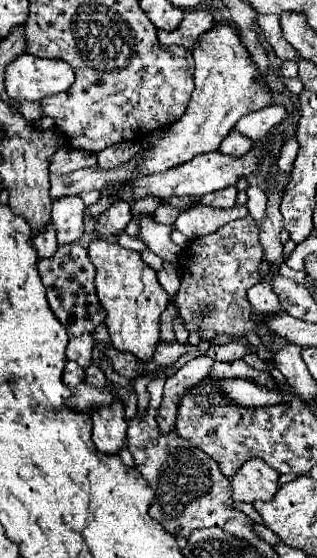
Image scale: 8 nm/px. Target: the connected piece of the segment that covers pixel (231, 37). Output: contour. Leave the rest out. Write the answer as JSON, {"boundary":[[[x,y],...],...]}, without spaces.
{"boundary":[[[225,23],[217,25],[215,29],[211,29],[199,39],[193,51],[193,59],[195,59],[195,89],[191,93],[187,111],[177,123],[167,127],[159,135],[159,139],[155,139],[151,145],[143,145],[141,149],[143,157],[139,161],[139,171],[131,175],[131,179],[125,179],[119,183],[107,183],[107,187],[103,187],[99,201],[85,209],[85,213],[89,213],[93,219],[97,219],[103,211],[107,211],[113,203],[123,201],[119,193],[123,191],[123,187],[133,183],[137,177],[163,173],[167,169],[173,169],[181,163],[191,161],[195,155],[217,151],[223,137],[227,137],[227,133],[235,127],[235,123],[243,115],[253,113],[273,103],[269,85],[261,81],[261,73],[251,61],[239,35]]]}

